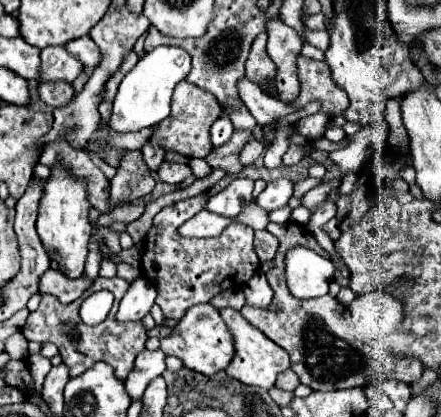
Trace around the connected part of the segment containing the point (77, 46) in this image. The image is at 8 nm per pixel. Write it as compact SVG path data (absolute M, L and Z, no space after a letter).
M81 36L81 38L67 42L65 50L71 56L75 56L77 60L81 60L81 64L87 66L87 68L93 68L99 62L99 50L97 50L95 42L91 42L89 36Z

